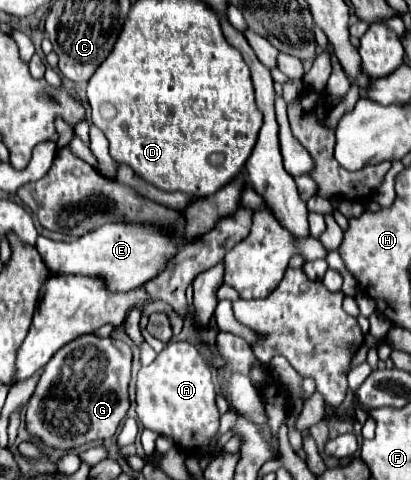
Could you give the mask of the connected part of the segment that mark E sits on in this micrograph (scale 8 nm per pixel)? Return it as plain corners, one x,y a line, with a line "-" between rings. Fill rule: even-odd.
106,223
94,229
92,233
82,235
78,241
72,241
72,243
52,241
40,235
36,249
38,253
42,253
42,261
46,261
46,267
50,269
50,273
56,273
56,275
72,273
72,275
84,275
84,277
98,277
104,281
110,293
126,293
150,281
154,273
162,271
162,265
176,251
176,241
170,239
160,229
154,229
150,225

